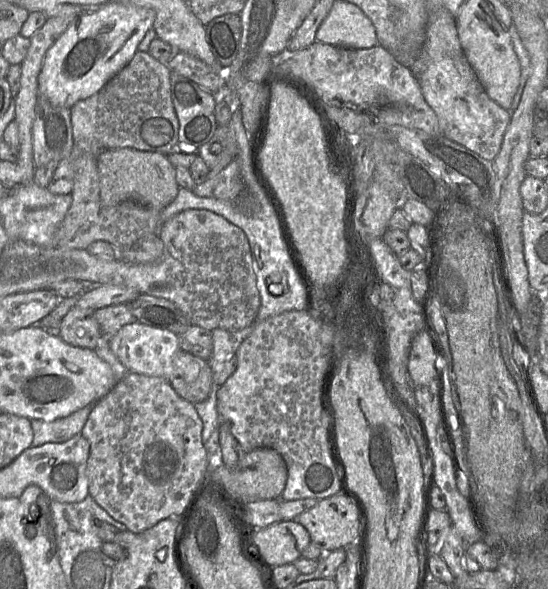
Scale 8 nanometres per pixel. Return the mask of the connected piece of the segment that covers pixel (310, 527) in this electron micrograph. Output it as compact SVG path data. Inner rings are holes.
M341 493L319 499L315 506L294 521L306 528L311 542L319 546L323 553L351 546L358 536L357 507Z

